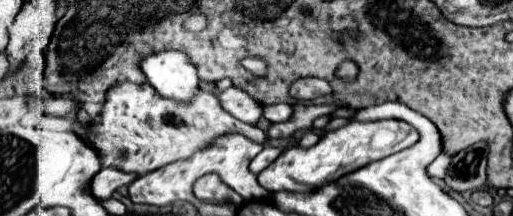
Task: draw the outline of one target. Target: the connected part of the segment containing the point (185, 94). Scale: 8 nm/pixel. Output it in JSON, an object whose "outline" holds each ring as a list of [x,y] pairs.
{"outline":[[[166,49],[140,61],[140,69],[148,83],[162,95],[176,101],[190,101],[198,89],[198,73],[184,51]]]}

